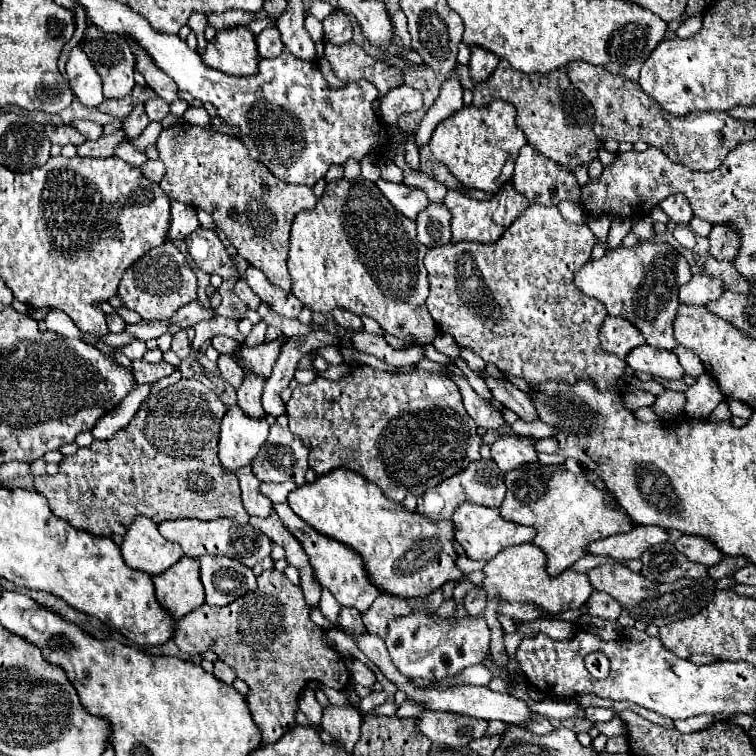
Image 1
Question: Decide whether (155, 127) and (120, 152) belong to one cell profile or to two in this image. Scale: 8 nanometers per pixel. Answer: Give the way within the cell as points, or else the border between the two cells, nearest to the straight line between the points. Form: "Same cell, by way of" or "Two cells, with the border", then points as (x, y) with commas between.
Two cells, with the border (124, 141), (126, 143), (131, 143), (132, 145), (134, 145), (134, 147), (138, 149), (139, 152), (145, 153)

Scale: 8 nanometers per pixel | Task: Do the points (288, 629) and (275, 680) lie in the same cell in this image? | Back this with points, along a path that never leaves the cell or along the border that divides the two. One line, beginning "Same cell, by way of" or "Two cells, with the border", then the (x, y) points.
Same cell, by way of (295, 643)

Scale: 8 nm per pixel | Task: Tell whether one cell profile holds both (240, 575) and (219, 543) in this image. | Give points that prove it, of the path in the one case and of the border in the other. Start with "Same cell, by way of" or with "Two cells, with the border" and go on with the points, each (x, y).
Two cells, with the border (196, 558), (204, 553), (212, 554), (213, 556), (224, 556), (238, 560), (241, 564), (252, 569)

